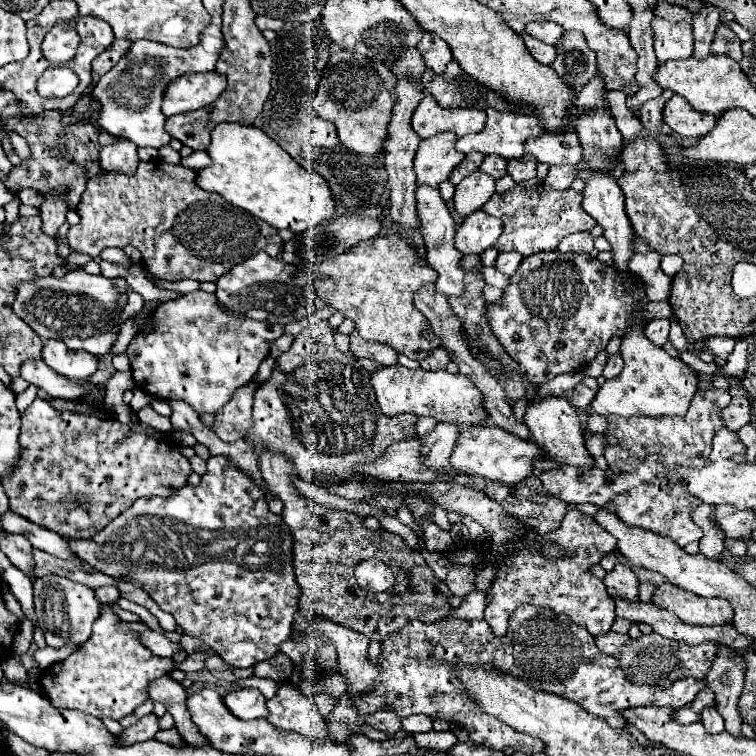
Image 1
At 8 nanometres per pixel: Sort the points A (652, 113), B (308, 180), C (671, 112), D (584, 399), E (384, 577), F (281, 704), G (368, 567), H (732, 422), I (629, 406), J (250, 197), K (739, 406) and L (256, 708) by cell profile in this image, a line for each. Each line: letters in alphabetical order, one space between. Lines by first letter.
A
B J
C
D
E G
F
H K
I
L

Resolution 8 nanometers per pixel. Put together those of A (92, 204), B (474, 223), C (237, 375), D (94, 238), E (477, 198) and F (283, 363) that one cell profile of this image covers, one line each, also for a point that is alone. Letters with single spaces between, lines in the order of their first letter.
A D
B
C
E
F

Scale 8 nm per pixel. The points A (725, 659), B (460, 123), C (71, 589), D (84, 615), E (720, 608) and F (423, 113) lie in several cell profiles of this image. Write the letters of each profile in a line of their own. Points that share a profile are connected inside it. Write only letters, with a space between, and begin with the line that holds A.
A
B F
C D
E

